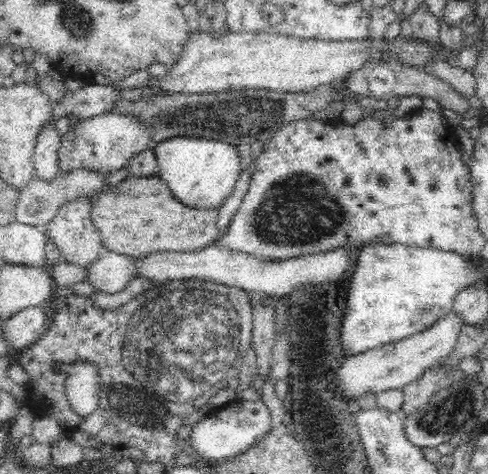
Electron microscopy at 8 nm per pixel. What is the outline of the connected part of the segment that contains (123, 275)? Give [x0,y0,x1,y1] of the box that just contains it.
[86,251,139,294]

